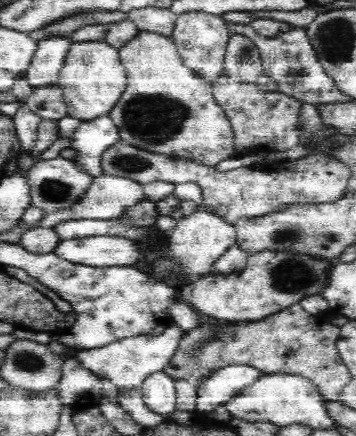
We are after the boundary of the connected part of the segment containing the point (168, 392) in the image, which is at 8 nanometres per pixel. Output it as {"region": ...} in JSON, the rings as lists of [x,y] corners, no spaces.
{"region":[[[163,372],[147,377],[140,391],[149,409],[161,415],[168,415],[176,409],[174,380]]]}

